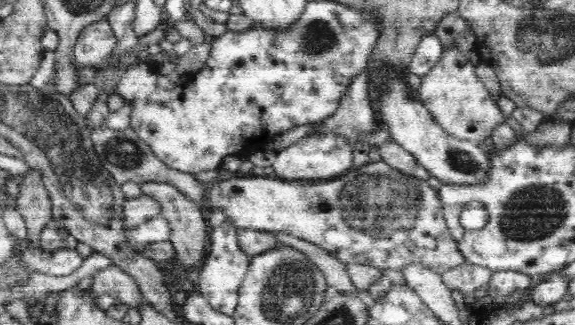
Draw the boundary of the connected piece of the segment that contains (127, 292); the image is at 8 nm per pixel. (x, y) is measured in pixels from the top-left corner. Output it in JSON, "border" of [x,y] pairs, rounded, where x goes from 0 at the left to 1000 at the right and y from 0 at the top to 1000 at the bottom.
{"border":[[[190,815],[183,828],[162,840],[162,877],[155,883],[165,914],[190,905],[224,948],[249,938],[249,898],[240,886],[231,849],[219,843],[207,818]]]}

